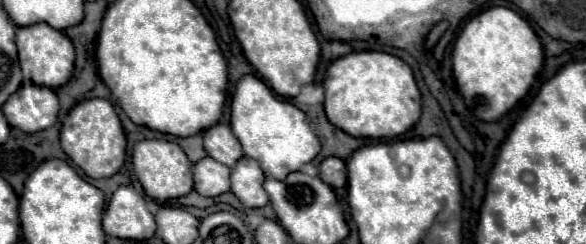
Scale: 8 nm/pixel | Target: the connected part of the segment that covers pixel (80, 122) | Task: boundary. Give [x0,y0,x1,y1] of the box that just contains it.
[61,99,125,179]

